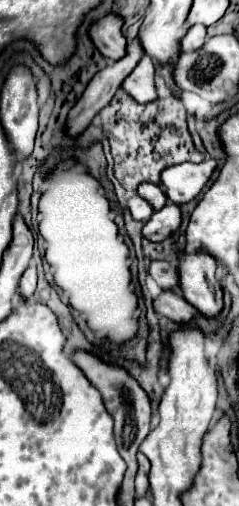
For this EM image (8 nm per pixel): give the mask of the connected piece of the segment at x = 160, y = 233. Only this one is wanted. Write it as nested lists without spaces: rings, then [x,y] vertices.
[[[170,203],[170,205],[162,207],[160,211],[154,211],[150,223],[144,225],[142,235],[150,241],[164,241],[166,237],[170,237],[180,227],[180,223],[182,223],[180,207]]]

